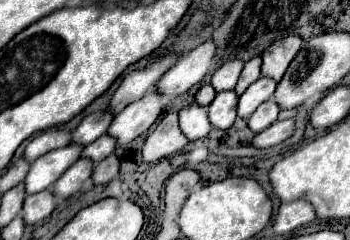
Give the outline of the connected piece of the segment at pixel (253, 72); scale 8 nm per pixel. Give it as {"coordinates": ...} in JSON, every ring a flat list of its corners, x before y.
{"coordinates":[[256,56,256,58,252,58,252,60,246,62,246,66,244,66,242,74,240,74,240,80,238,80,236,88,234,88,234,92,236,92,238,96,242,96,242,94,246,92,246,88,260,78,260,64,262,64,260,56]]}

